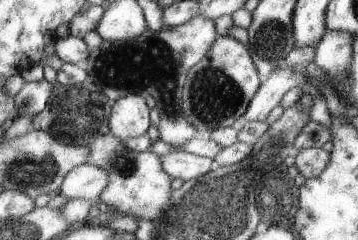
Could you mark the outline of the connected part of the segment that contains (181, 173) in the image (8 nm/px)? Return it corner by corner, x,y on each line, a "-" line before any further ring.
174,149
159,156
161,169
171,178
188,180
213,169
212,160

